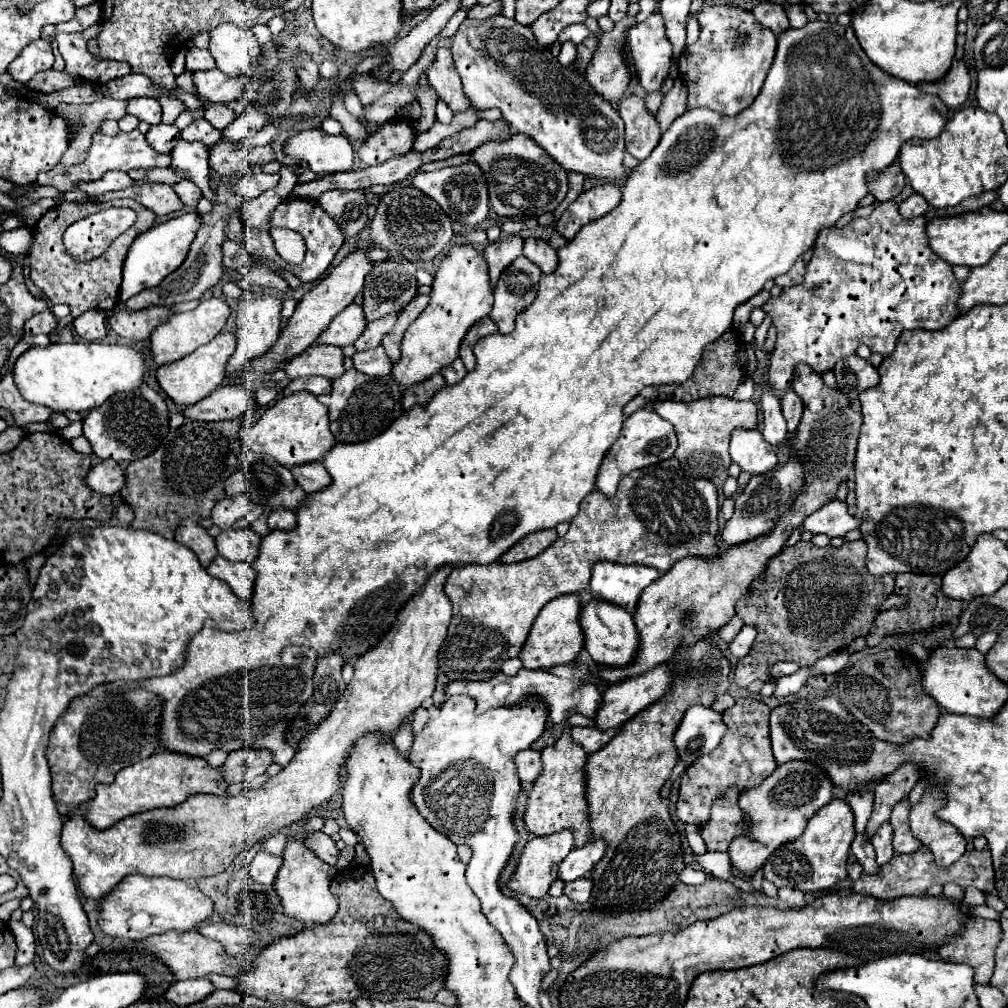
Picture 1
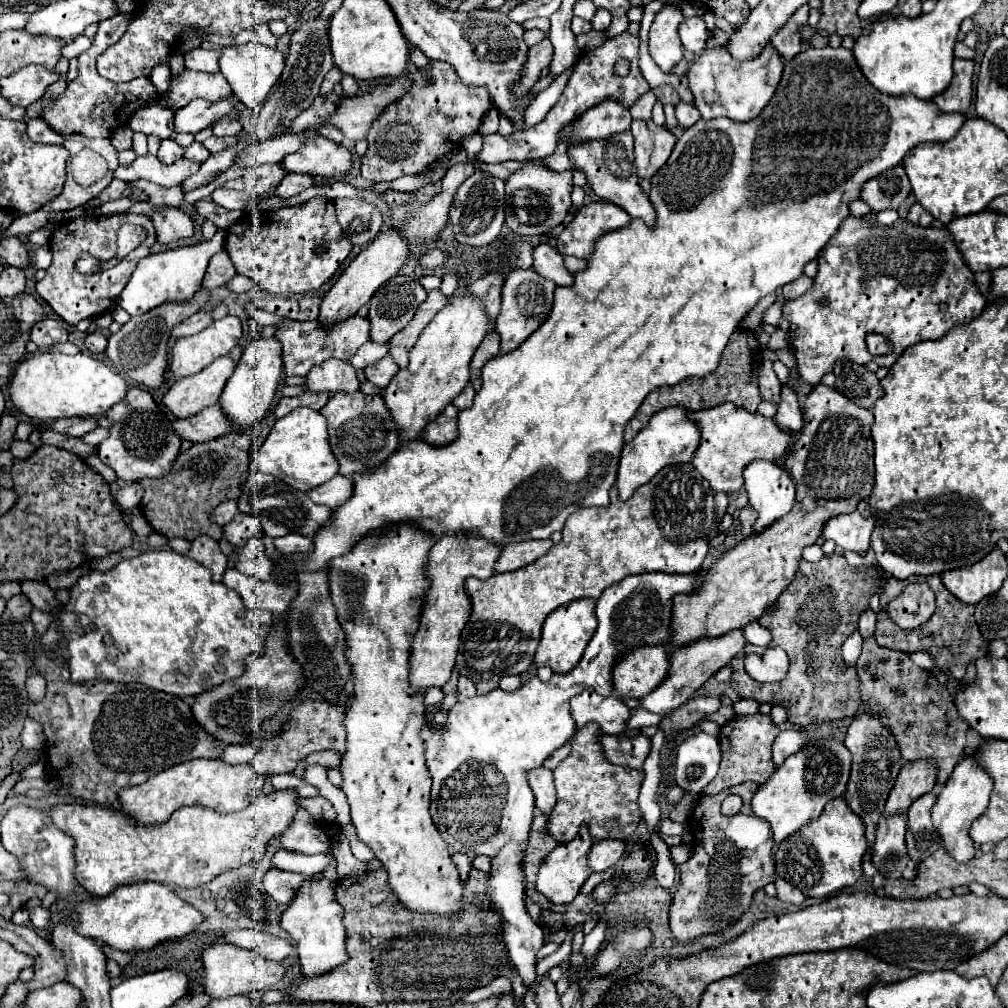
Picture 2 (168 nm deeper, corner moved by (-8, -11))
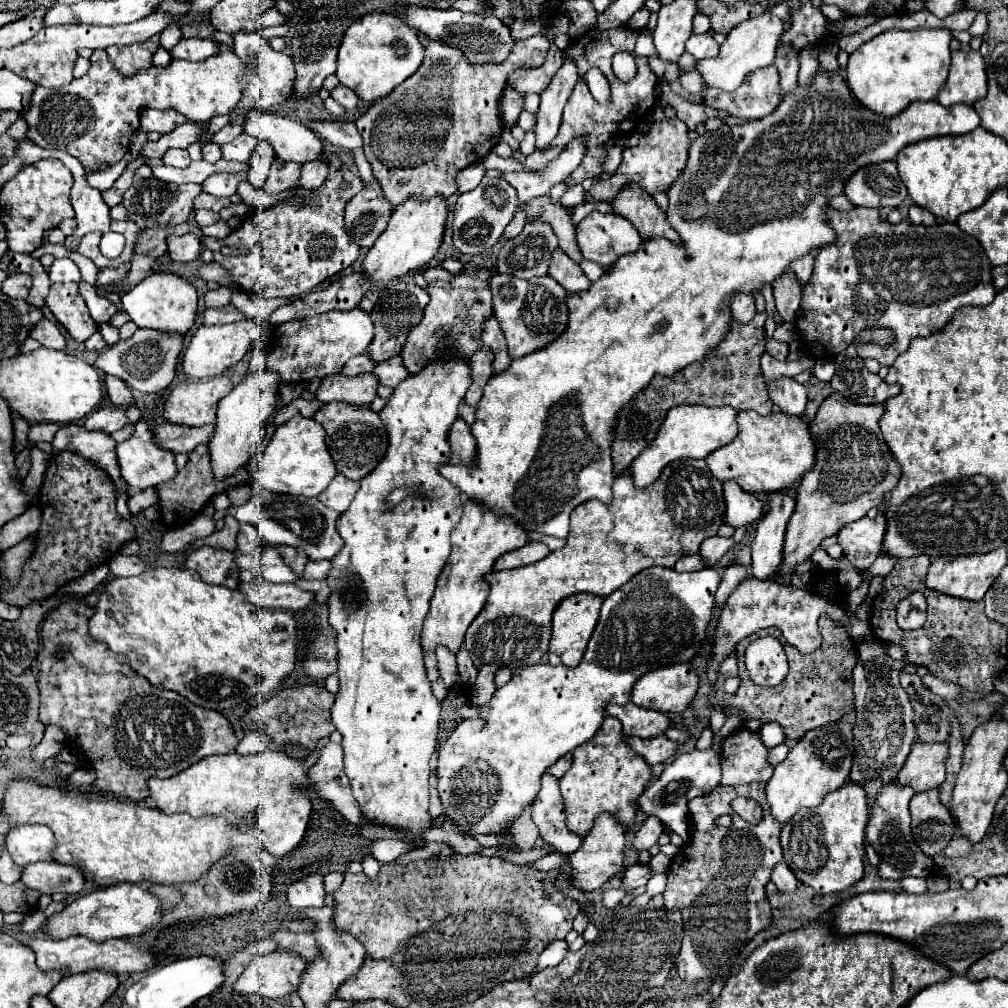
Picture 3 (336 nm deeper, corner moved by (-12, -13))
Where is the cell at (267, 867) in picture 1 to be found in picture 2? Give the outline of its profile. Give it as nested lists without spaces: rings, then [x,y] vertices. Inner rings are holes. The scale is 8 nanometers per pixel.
[[[270,868],[264,876],[264,890],[278,902],[278,904],[288,904],[294,894],[298,892],[300,884],[304,882],[302,874],[296,872],[284,872],[278,868]]]

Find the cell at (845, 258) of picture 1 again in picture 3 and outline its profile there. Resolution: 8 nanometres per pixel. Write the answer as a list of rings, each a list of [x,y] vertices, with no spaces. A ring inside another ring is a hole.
[[[828,208],[826,222],[830,222],[832,230],[836,232],[836,240],[828,246],[818,248],[812,278],[802,294],[804,310],[800,312],[800,318],[796,322],[802,342],[812,350],[816,358],[844,352],[862,330],[890,328],[894,332],[892,344],[880,346],[868,342],[858,344],[856,348],[862,358],[874,358],[884,366],[892,366],[892,362],[902,352],[906,352],[912,338],[930,336],[942,330],[958,308],[988,306],[996,296],[988,256],[984,254],[980,242],[964,234],[964,230],[960,230],[956,224],[950,222],[938,222],[932,226],[916,226],[910,222],[890,224],[880,218],[880,210],[866,208],[854,208],[850,212]]]

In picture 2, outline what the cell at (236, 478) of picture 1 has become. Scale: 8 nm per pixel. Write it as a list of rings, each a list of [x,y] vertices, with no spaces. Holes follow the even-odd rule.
[[[228,500],[228,502],[224,502],[224,504],[220,504],[216,510],[214,510],[214,514],[212,514],[212,520],[216,522],[216,524],[220,524],[220,526],[224,526],[224,524],[228,524],[234,516],[238,514],[238,502],[234,502],[234,500]]]

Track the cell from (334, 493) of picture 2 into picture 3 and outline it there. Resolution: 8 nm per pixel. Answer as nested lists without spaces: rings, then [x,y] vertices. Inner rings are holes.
[[[336,474],[334,480],[330,482],[330,486],[324,490],[324,494],[320,494],[320,502],[336,512],[344,512],[348,510],[350,502],[354,500],[354,494],[358,492],[360,484],[358,482],[352,482],[348,478],[344,478],[342,474]]]

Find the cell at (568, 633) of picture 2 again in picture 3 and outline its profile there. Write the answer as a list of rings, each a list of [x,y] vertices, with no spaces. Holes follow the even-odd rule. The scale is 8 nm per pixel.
[[[580,592],[580,594],[572,594],[568,598],[564,598],[556,610],[554,610],[554,626],[552,626],[552,640],[550,640],[550,652],[556,652],[562,658],[564,666],[574,668],[586,650],[586,644],[594,632],[594,626],[598,622],[598,614],[600,614],[600,606],[602,606],[600,596],[596,594],[588,594],[588,592]]]

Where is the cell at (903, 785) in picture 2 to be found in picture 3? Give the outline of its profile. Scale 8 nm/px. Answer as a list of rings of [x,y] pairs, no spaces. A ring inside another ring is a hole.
[[[914,742],[898,774],[898,780],[902,784],[912,786],[916,792],[938,788],[946,776],[944,766],[946,756],[948,756],[946,742]]]

